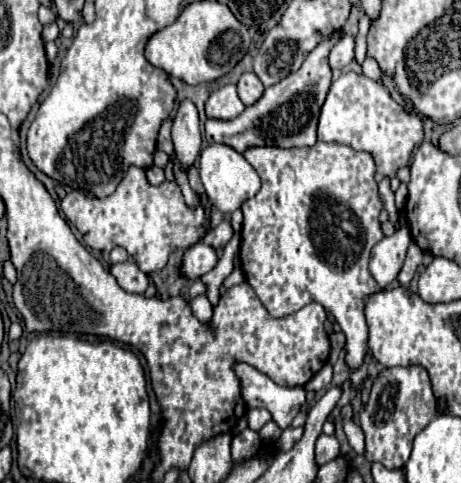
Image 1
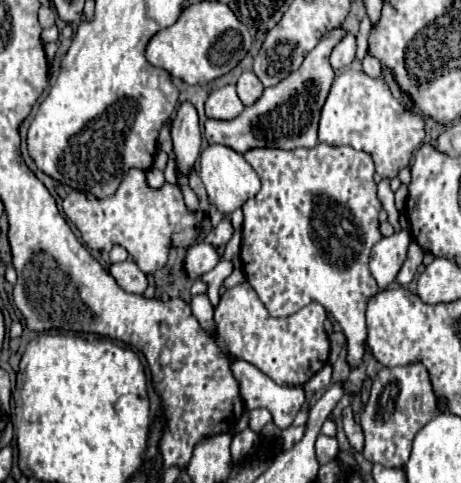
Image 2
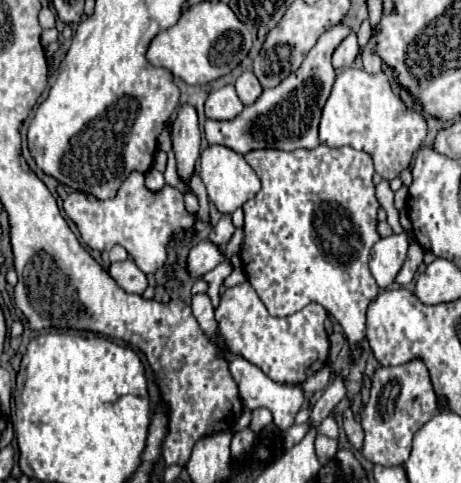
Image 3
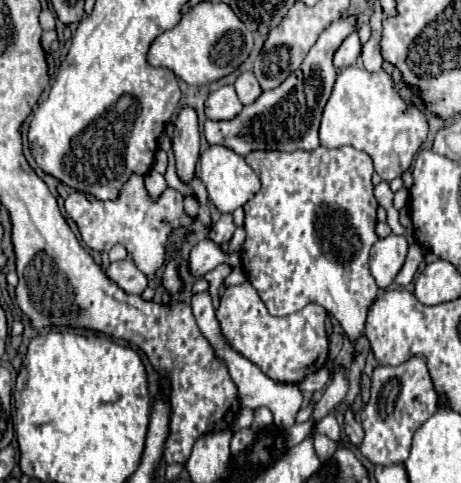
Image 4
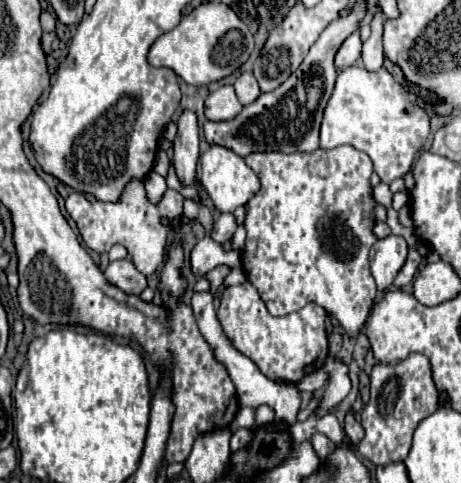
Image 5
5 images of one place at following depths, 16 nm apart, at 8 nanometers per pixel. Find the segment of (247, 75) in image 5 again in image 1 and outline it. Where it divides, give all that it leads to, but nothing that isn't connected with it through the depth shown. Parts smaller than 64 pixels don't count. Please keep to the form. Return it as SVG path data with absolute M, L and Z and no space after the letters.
M244 72L240 76L236 88L238 88L238 96L244 102L244 106L250 106L256 100L260 100L260 96L264 92L264 86L260 84L260 80L258 80L258 76L254 72Z

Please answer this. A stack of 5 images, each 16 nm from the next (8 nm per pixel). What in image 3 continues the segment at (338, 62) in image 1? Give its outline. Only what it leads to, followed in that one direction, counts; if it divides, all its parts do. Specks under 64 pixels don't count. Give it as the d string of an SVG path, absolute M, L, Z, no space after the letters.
M352 32L352 34L346 36L346 38L342 40L342 44L334 50L334 54L332 54L332 64L334 64L334 68L338 70L338 68L348 68L348 66L352 66L352 62L358 58L358 50L360 50L360 46L358 46L358 36Z

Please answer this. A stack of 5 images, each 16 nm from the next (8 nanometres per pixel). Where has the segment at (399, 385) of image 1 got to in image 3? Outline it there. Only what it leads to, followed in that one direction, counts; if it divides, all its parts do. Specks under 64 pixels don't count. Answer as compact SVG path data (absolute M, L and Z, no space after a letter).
M414 358L400 366L382 366L372 376L370 402L362 410L362 428L366 432L362 456L374 464L398 466L410 456L410 446L416 430L438 412L428 368L422 358Z

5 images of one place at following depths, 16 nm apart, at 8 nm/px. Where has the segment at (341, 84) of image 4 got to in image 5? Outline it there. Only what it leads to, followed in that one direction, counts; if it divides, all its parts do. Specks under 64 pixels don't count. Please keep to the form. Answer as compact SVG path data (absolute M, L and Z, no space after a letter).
M360 66L340 70L332 98L324 110L320 128L320 148L350 144L370 156L374 172L384 184L404 178L416 154L424 148L430 134L430 114L420 94L404 80L396 80L392 72L380 68L370 72Z

